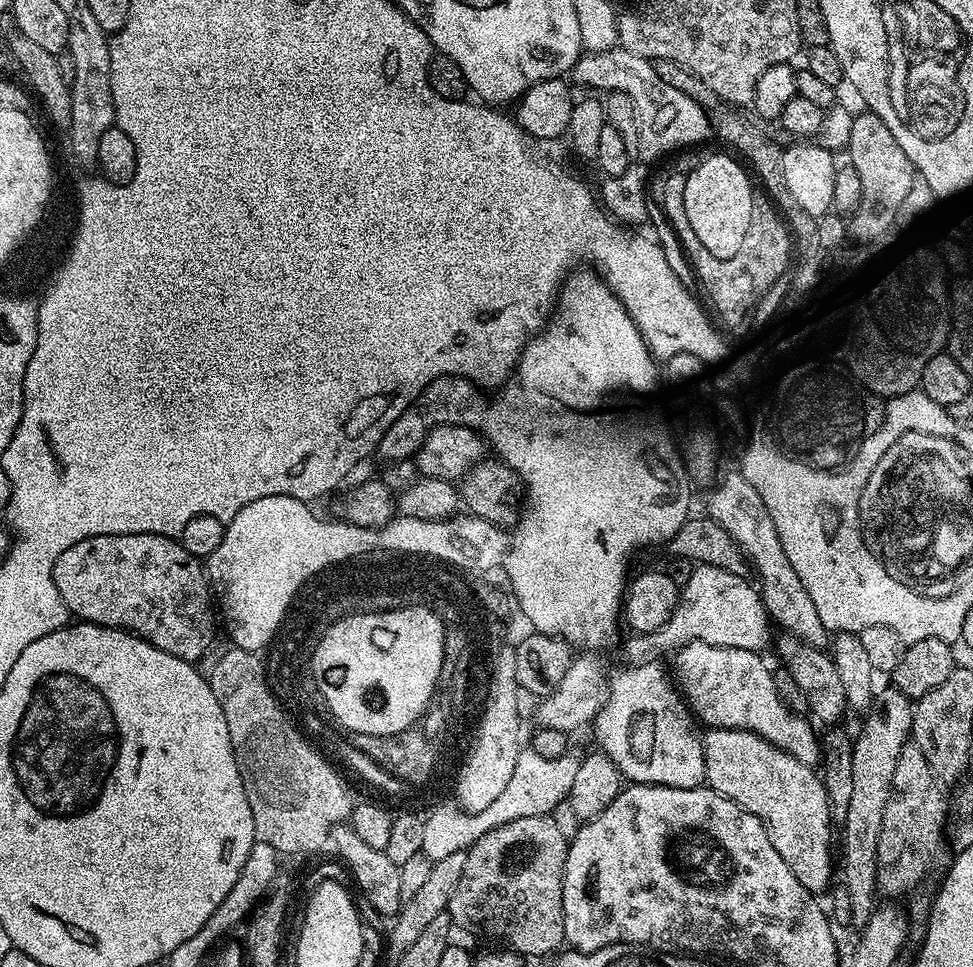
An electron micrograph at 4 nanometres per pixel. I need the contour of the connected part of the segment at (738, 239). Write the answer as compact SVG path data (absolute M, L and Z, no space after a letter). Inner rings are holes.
M735 155L732 156L706 157L693 172L687 173L684 187L686 218L694 234L698 234L698 242L702 242L704 250L715 260L729 260L743 252L746 234L750 230L754 180L749 169Z

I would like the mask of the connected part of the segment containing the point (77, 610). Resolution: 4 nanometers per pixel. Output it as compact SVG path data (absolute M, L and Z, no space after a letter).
M158 534L91 536L74 542L70 550L62 550L58 562L54 562L52 573L60 600L66 602L69 613L77 621L120 628L142 637L166 654L174 654L174 658L197 662L207 654L212 639L218 636L218 612L207 593L205 565L201 557L186 551L179 539Z

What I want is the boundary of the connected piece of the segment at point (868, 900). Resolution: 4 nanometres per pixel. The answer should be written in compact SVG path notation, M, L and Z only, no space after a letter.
M887 686L875 693L868 711L863 713L864 725L860 737L852 745L852 773L854 791L850 806L842 817L844 837L839 837L838 852L844 855L844 888L848 891L848 908L857 926L864 926L878 905L876 887L876 847L878 834L882 830L882 814L890 798L894 782L894 766L898 766L898 754L912 735L913 701L894 686Z

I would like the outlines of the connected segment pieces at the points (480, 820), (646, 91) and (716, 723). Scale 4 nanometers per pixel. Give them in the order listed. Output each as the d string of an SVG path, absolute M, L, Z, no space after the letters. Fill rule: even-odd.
M531 750L521 751L518 762L514 762L514 778L510 778L506 790L502 790L490 806L477 812L465 812L459 806L446 806L432 815L428 828L422 833L424 855L435 862L447 858L449 854L467 852L474 842L478 842L478 838L482 838L482 834L490 834L490 830L506 822L555 813L555 808L567 801L570 786L574 786L574 778L578 775L581 757L575 756L574 752L569 750L558 758L542 758Z
M619 46L605 52L589 52L581 55L572 67L571 79L580 84L589 84L592 88L604 88L608 92L625 92L634 102L636 119L640 121L639 159L656 160L675 148L684 148L687 144L700 144L708 135L713 135L714 128L707 116L705 105L680 89L667 85L654 72L651 60L638 54L630 54Z
M690 642L674 656L678 685L695 719L708 728L737 728L758 734L798 762L819 765L822 740L803 719L792 711L776 692L773 669L764 665L765 657L758 652L726 646L710 646L706 642ZM704 723L704 724L703 724Z

